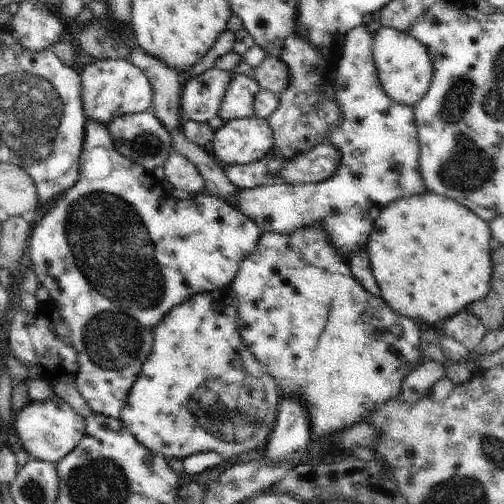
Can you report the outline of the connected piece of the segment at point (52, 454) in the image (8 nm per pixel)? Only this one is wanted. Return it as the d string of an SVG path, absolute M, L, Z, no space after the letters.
M56 394L45 400L30 400L16 412L13 420L13 429L30 460L49 463L57 463L78 446L84 436L85 426L85 418Z

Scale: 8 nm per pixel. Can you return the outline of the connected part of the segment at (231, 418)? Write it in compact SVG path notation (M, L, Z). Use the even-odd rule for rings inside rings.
M228 286L217 291L195 294L194 297L190 297L182 304L174 307L154 329L152 350L146 362L142 365L140 374L126 397L126 406L121 410L119 419L141 445L144 445L155 453L162 454L166 460L169 458L184 460L196 453L214 451L227 461L232 456L240 457L246 452L250 452L250 450L263 448L267 439L271 436L279 412L281 394L277 389L275 378L271 374L268 374L265 368L262 370L262 365L256 362L256 358L253 357L251 352L248 352L247 346L242 342L236 322L236 311L237 306L233 302L231 288Z

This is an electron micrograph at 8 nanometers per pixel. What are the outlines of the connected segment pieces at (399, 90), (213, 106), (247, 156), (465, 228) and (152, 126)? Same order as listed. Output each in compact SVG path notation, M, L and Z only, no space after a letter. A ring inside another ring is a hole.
M380 27L373 34L372 52L382 88L394 102L413 108L424 98L433 75L433 64L427 46L405 32Z
M216 66L195 77L184 79L181 94L182 114L190 121L207 123L219 114L232 79L231 71L220 70Z
M258 116L234 119L213 134L209 150L217 161L249 165L273 152L274 135L267 119Z
M426 190L385 206L372 225L365 249L386 304L423 328L447 320L488 294L492 278L491 232L488 223L460 203Z
M152 110L143 113L128 113L115 118L108 124L107 129L112 137L114 148L128 158L129 161L142 166L144 171L151 172L154 168L162 166L167 157L173 153L171 136L166 127L154 116Z

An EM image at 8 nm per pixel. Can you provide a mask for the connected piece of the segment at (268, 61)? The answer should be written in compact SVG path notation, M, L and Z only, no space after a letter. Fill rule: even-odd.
M267 54L253 72L252 78L262 90L279 95L288 86L288 67L279 58Z

